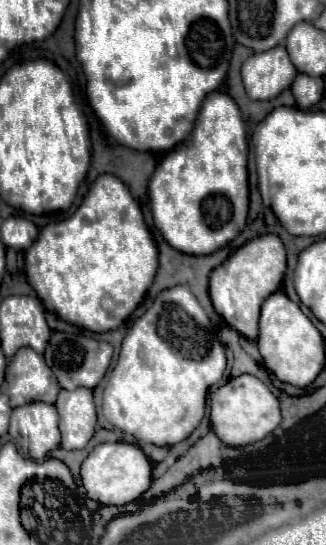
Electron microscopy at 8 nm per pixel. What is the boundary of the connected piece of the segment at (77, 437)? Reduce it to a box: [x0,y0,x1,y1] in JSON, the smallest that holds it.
[55,388,97,450]

